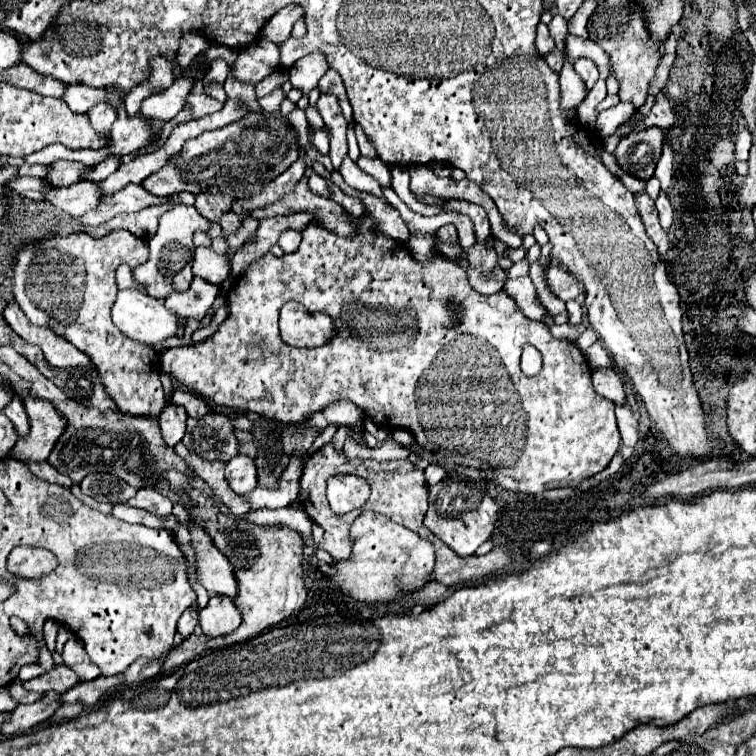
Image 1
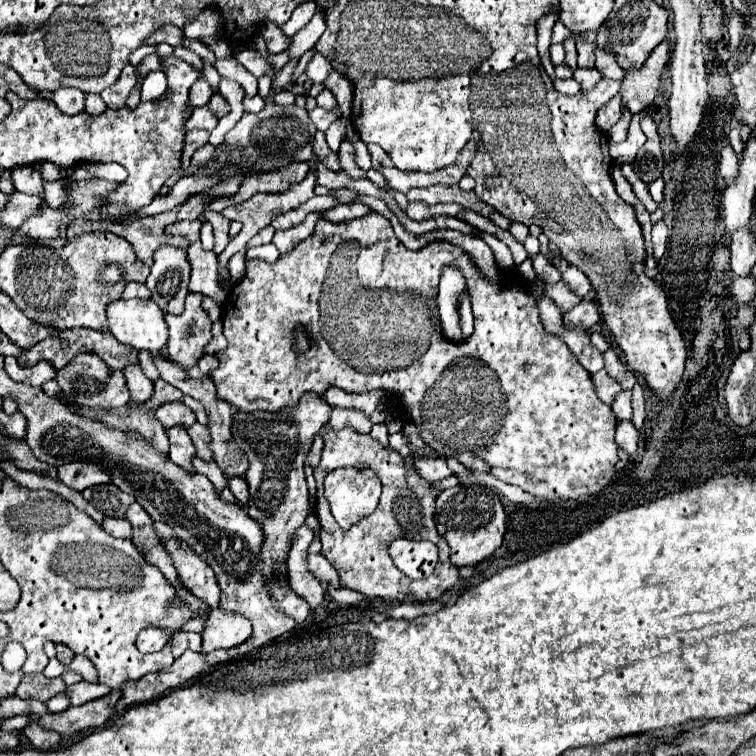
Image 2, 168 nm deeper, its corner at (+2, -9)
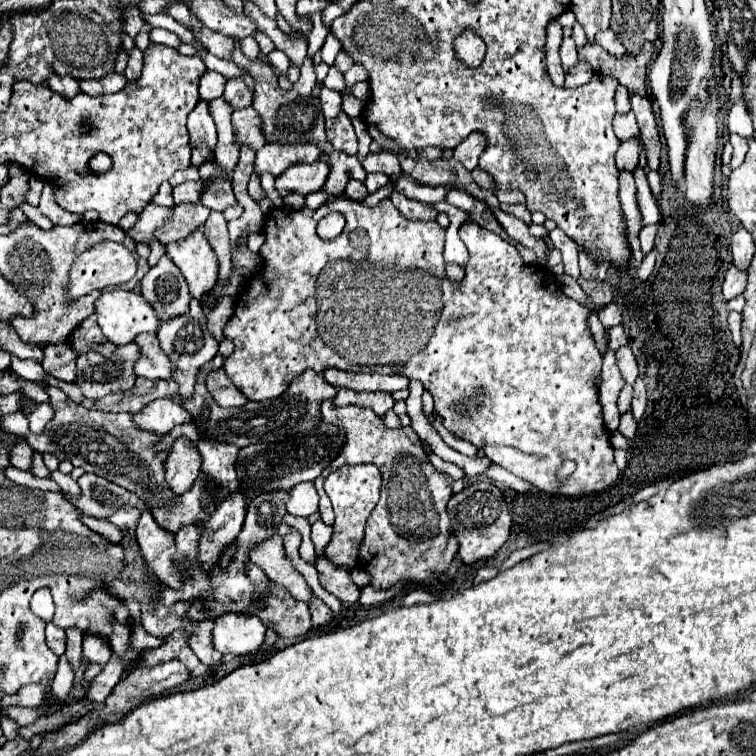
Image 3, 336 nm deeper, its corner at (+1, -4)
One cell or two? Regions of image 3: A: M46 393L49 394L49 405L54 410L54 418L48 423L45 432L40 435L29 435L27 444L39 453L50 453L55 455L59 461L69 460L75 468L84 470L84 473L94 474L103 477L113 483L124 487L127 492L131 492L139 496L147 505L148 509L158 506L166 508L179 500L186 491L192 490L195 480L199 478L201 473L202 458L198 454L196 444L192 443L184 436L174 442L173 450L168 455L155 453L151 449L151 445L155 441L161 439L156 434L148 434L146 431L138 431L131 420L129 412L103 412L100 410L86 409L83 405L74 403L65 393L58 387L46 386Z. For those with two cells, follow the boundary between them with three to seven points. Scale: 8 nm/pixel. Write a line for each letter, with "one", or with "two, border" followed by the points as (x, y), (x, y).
A: two, border (165, 456), (163, 463), (164, 483), (179, 496)

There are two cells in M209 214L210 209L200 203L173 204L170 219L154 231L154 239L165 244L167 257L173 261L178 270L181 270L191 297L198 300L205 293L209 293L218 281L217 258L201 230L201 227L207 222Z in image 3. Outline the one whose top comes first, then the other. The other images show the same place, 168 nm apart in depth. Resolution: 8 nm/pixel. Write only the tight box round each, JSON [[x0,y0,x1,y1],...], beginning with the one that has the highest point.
[[154,203,210,244],[165,229,218,300]]

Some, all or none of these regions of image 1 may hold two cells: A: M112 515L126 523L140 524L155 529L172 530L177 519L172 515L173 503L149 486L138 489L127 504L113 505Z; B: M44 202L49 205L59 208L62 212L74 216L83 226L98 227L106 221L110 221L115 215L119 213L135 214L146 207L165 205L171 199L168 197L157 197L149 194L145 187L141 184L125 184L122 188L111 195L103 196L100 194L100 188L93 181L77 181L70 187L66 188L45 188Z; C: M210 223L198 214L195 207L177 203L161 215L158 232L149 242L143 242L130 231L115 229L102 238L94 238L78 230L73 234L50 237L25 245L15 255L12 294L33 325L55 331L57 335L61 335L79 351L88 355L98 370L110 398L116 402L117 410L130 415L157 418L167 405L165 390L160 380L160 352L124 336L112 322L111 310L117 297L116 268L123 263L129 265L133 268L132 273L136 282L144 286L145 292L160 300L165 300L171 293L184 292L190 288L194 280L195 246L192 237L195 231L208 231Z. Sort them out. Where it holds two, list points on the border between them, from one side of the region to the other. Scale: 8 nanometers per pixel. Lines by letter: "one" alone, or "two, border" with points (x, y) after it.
A: two, border (127, 504), (147, 510), (160, 519), (166, 518), (170, 513)
B: two, border (103, 196), (90, 208), (77, 218)
C: two, border (147, 242), (147, 258), (142, 264), (136, 265), (133, 268)

